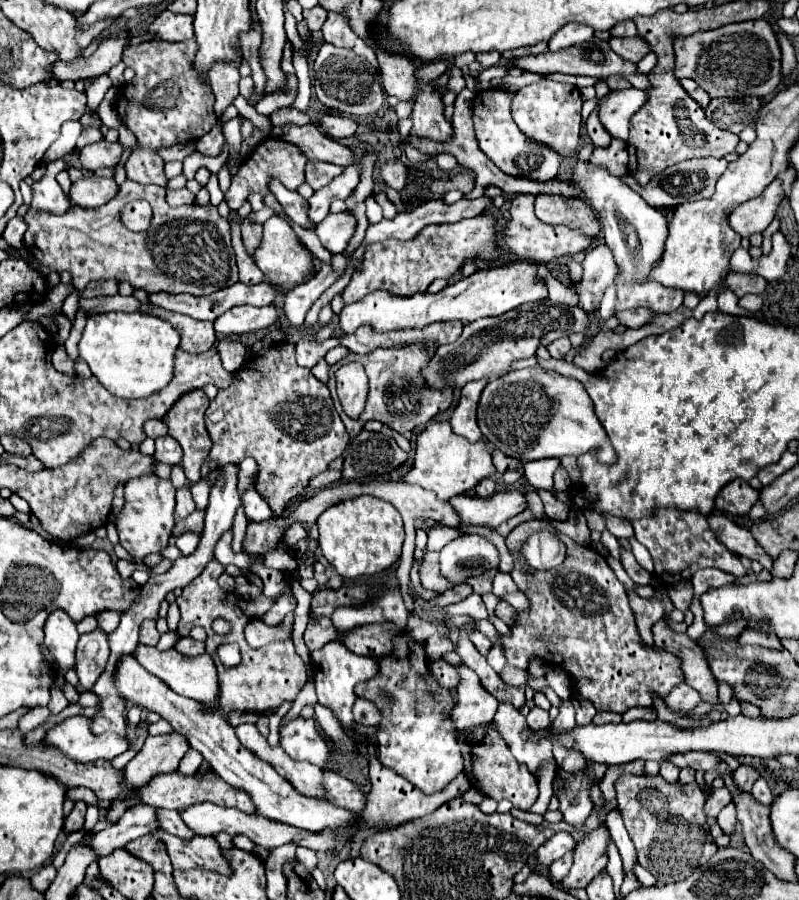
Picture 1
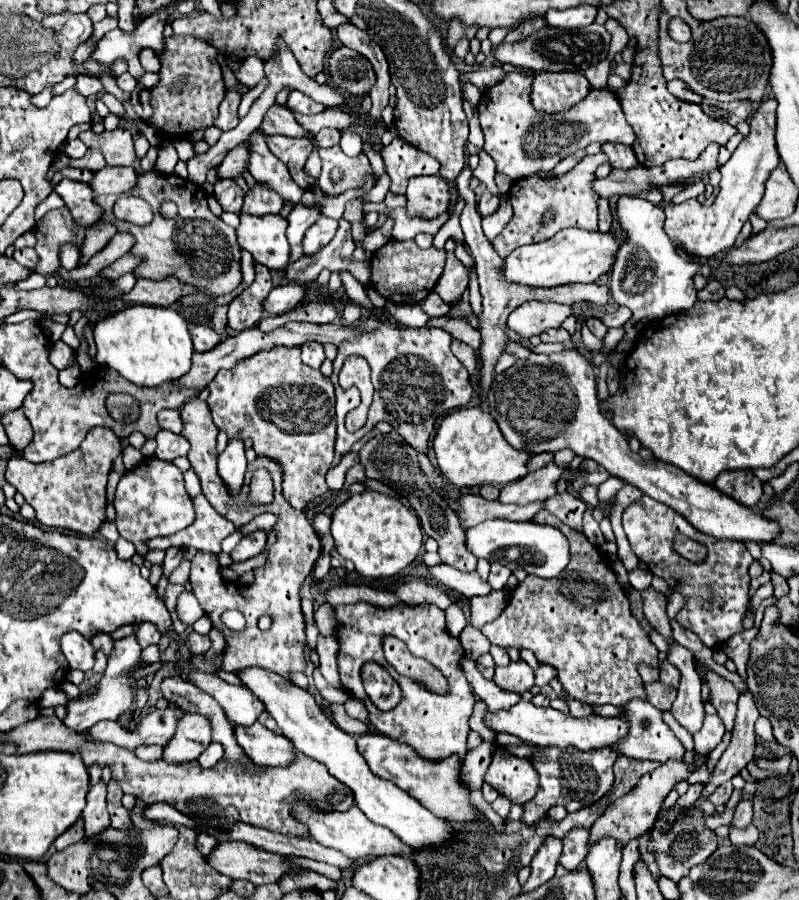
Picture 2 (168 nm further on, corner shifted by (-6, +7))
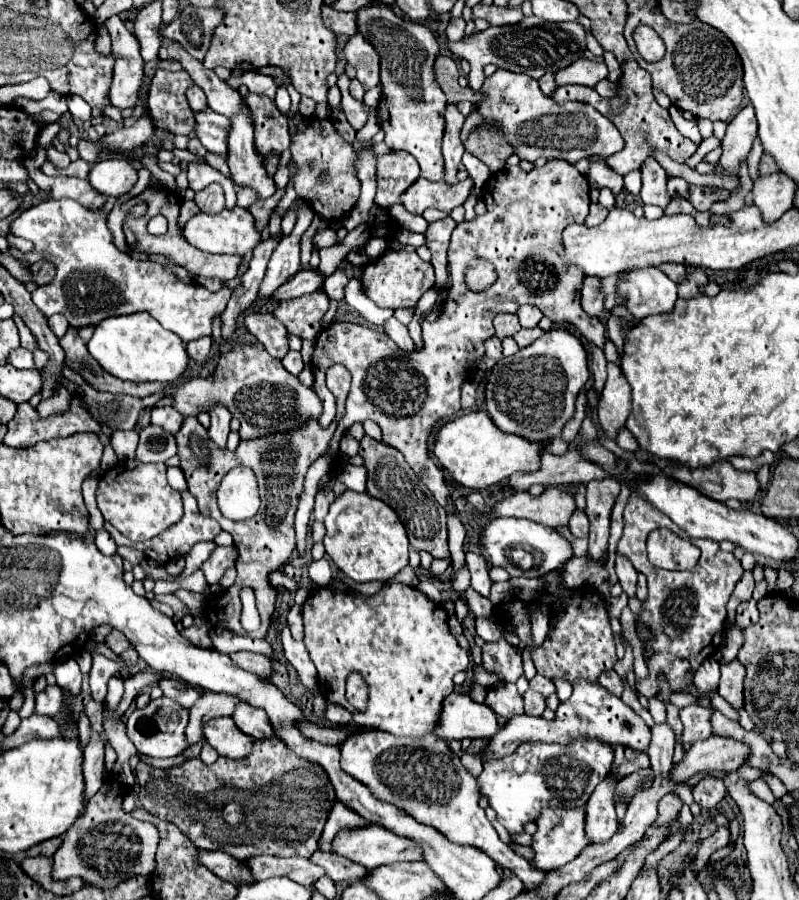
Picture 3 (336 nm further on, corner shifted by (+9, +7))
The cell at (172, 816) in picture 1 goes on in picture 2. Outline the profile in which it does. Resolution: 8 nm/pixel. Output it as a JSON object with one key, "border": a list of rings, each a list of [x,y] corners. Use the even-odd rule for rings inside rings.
{"border":[[[202,832],[200,836],[198,836],[198,850],[204,854],[204,856],[210,856],[210,852],[220,844],[214,836],[210,836],[210,834],[206,834],[206,832]]]}

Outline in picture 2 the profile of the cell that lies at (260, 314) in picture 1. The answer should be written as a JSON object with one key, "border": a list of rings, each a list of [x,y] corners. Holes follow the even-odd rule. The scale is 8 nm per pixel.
{"border":[[[290,282],[290,284],[278,286],[278,288],[274,288],[274,290],[270,292],[270,296],[266,298],[264,310],[266,310],[266,314],[270,314],[270,316],[274,316],[274,314],[278,316],[278,314],[290,312],[290,310],[294,310],[294,308],[300,304],[300,300],[304,298],[304,294],[306,294],[306,286],[302,286],[302,284]]]}

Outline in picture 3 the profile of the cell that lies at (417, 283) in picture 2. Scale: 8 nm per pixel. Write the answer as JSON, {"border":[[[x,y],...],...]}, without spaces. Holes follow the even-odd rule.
{"border":[[[387,250],[381,258],[367,262],[361,270],[363,292],[381,308],[415,308],[421,294],[429,290],[433,282],[433,266],[429,262],[423,262],[417,252]]]}

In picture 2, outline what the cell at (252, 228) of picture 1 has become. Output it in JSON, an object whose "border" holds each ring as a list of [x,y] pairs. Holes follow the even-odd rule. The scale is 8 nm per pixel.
{"border":[[[258,182],[256,186],[248,188],[242,210],[248,214],[270,214],[272,208],[282,208],[282,204],[284,204],[284,200],[278,192],[274,192],[266,184]]]}

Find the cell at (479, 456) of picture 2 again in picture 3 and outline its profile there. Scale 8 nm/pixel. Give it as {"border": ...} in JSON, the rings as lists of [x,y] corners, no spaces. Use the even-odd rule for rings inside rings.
{"border":[[[473,410],[455,420],[445,422],[433,440],[433,454],[449,476],[471,490],[481,490],[505,482],[515,472],[533,472],[539,468],[539,444],[521,440],[495,428],[483,410]]]}

